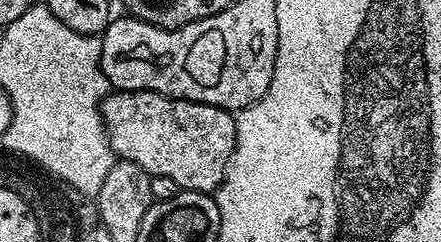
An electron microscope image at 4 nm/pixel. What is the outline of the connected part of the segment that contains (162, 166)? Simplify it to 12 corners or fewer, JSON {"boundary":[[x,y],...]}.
{"boundary":[[156,91],[101,110],[118,158],[214,193],[235,115]]}

